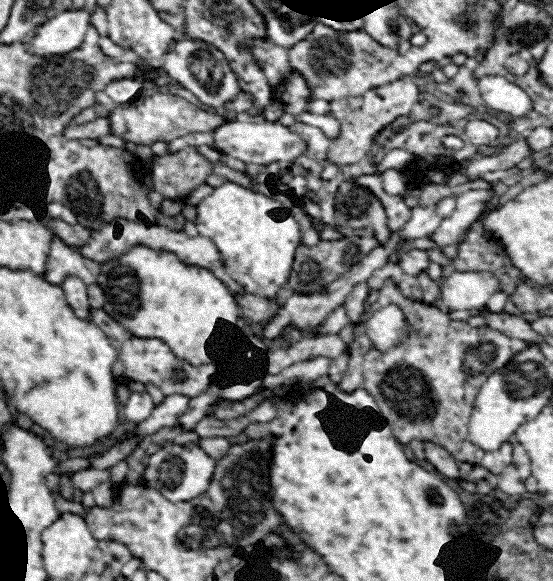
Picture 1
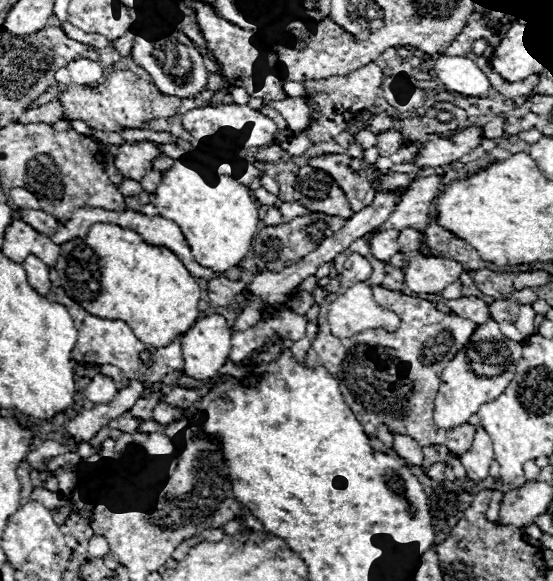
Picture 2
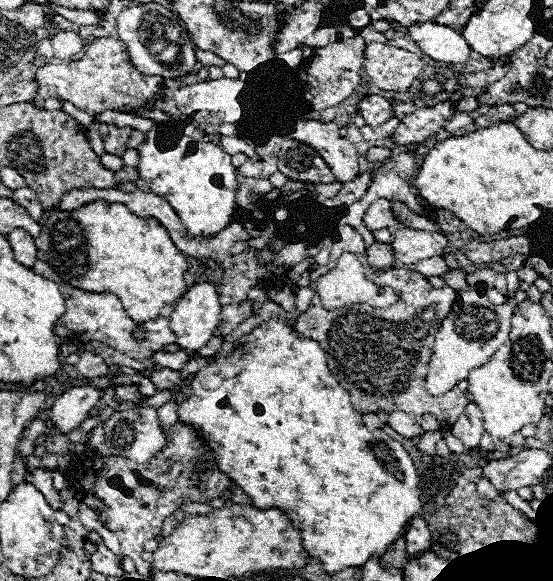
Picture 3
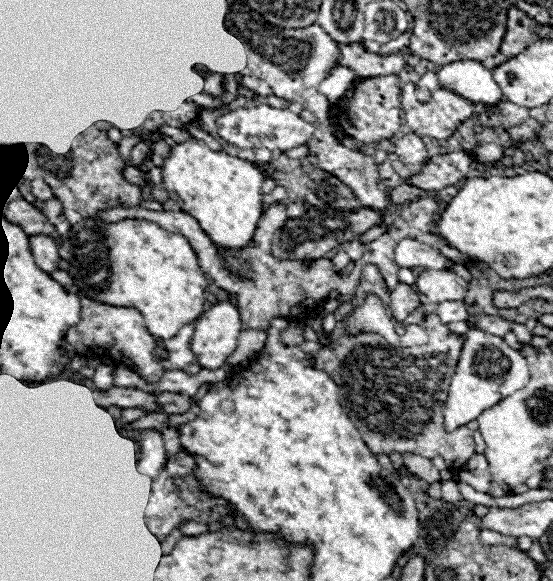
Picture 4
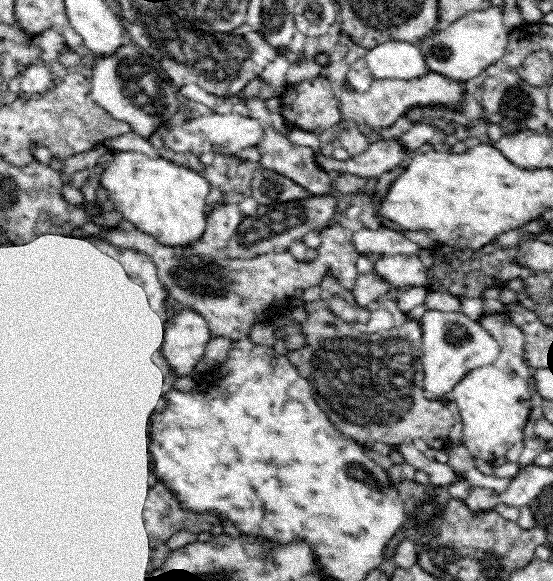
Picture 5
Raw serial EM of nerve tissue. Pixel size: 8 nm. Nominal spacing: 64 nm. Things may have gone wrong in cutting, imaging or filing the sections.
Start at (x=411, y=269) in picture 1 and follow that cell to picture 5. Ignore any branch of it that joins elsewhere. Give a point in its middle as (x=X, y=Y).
(x=385, y=241)

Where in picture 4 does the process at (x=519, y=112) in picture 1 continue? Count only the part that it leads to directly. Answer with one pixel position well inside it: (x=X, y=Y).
(x=469, y=79)

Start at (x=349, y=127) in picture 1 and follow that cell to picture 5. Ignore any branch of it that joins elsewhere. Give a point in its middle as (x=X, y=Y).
(x=308, y=104)

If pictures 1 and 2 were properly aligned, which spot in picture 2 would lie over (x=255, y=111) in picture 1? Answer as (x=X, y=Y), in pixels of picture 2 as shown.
(x=218, y=94)

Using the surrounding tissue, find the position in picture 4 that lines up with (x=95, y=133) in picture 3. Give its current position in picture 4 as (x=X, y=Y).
(x=129, y=148)

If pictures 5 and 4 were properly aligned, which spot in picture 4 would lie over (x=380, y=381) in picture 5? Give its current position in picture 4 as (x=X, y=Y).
(x=407, y=395)

